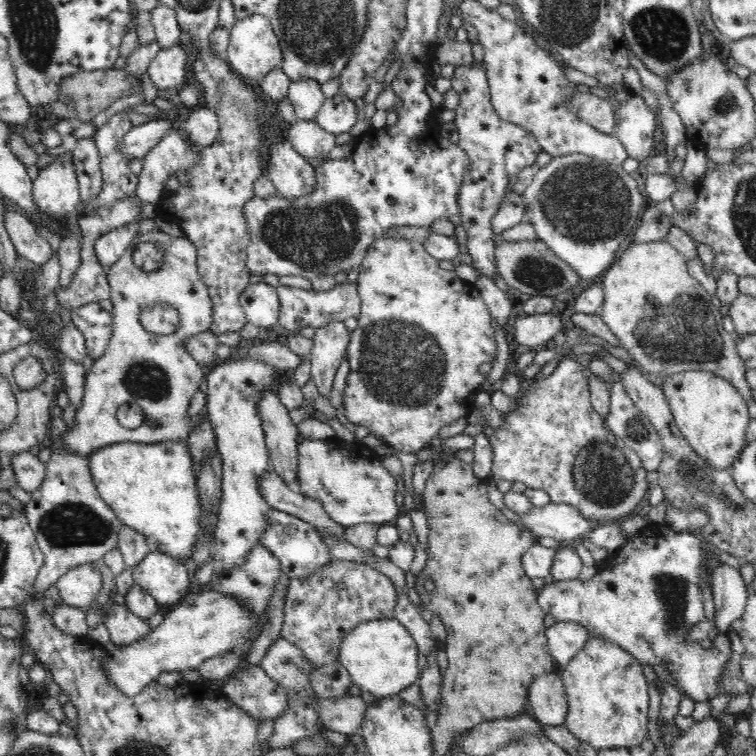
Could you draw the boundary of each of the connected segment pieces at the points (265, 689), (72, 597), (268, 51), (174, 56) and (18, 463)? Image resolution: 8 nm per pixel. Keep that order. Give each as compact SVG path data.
M249 665L232 673L224 681L221 693L259 723L267 718L276 720L288 707L282 687L274 684L261 665Z
M88 564L70 569L61 576L56 587L64 604L89 608L103 584L103 571L95 564Z
M258 14L235 20L227 53L230 67L244 78L262 80L270 70L282 67L283 53L280 40L277 38L270 20Z
M183 45L162 49L148 68L150 80L157 90L181 88L186 84L186 63L189 52Z
M30 451L12 455L11 465L16 475L17 486L26 493L38 490L46 478L46 463L38 459L38 455Z

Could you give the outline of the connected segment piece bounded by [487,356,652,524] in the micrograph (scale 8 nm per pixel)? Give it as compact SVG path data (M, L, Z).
M567 356L563 357L553 371L553 373L543 379L536 381L535 379L530 382L528 390L522 392L522 398L515 399L516 408L507 411L503 414L504 423L498 429L494 429L489 438L491 444L491 451L493 452L493 463L491 468L491 477L494 480L506 480L510 482L523 482L526 487L534 490L543 490L550 495L550 501L554 504L568 504L570 507L582 513L586 521L592 521L596 524L612 523L614 521L623 520L633 514L634 509L646 494L650 494L652 486L646 481L647 470L642 465L642 461L631 448L626 446L624 439L617 437L608 430L604 425L604 417L596 410L591 403L591 394L589 389L589 380L582 375L584 367L578 363L574 358Z

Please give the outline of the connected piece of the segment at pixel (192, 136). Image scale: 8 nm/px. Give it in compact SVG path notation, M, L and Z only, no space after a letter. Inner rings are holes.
M196 106L184 122L186 136L196 146L208 146L218 140L220 134L217 114L205 106Z

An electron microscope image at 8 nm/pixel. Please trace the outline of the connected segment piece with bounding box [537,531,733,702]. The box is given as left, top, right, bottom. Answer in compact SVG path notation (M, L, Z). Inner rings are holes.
M676 532L668 536L640 534L628 538L627 544L599 565L597 573L587 582L577 578L560 582L550 579L538 590L537 601L545 615L554 617L556 621L582 624L590 636L617 644L639 662L650 666L662 665L675 677L677 687L684 694L695 702L706 702L717 695L719 676L733 653L730 639L724 633L718 634L708 650L702 648L699 642L688 642L688 630L706 620L702 595L711 592L709 578L715 562L706 542L690 532Z

